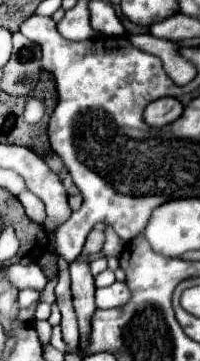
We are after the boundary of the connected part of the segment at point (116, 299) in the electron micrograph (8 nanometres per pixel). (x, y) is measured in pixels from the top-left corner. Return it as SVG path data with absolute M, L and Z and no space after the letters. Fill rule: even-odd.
M114 282L112 286L96 290L98 308L104 308L104 310L118 308L118 306L126 304L126 300L130 300L130 290L128 290L126 282Z

